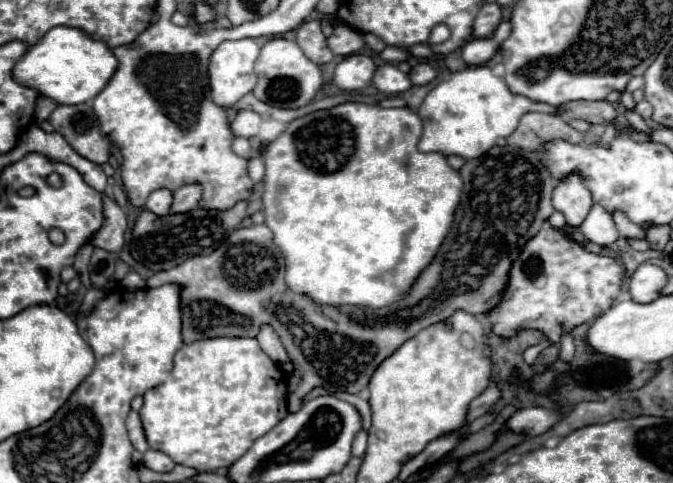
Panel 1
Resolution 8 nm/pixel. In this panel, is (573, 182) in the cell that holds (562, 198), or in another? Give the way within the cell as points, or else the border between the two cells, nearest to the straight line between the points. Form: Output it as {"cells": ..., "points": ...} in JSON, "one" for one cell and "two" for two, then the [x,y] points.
{"cells":"one","points":[[565,190]]}

